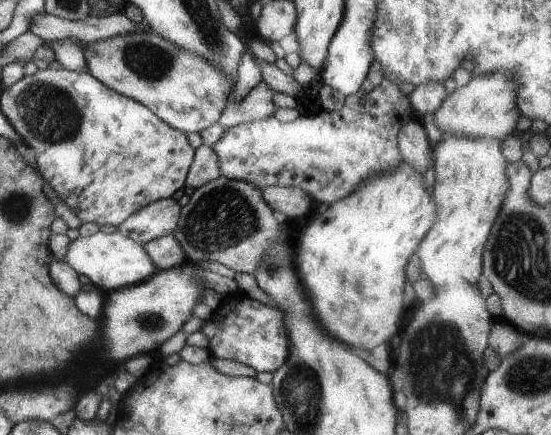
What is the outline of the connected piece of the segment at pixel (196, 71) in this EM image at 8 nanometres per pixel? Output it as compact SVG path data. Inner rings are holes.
M148 29L116 35L109 39L91 42L85 46L86 71L95 79L98 79L105 87L142 103L169 127L186 134L191 132L199 134L206 127L216 124L223 115L228 97L233 91L233 85L230 81L206 59L182 50L174 43L161 39Z

